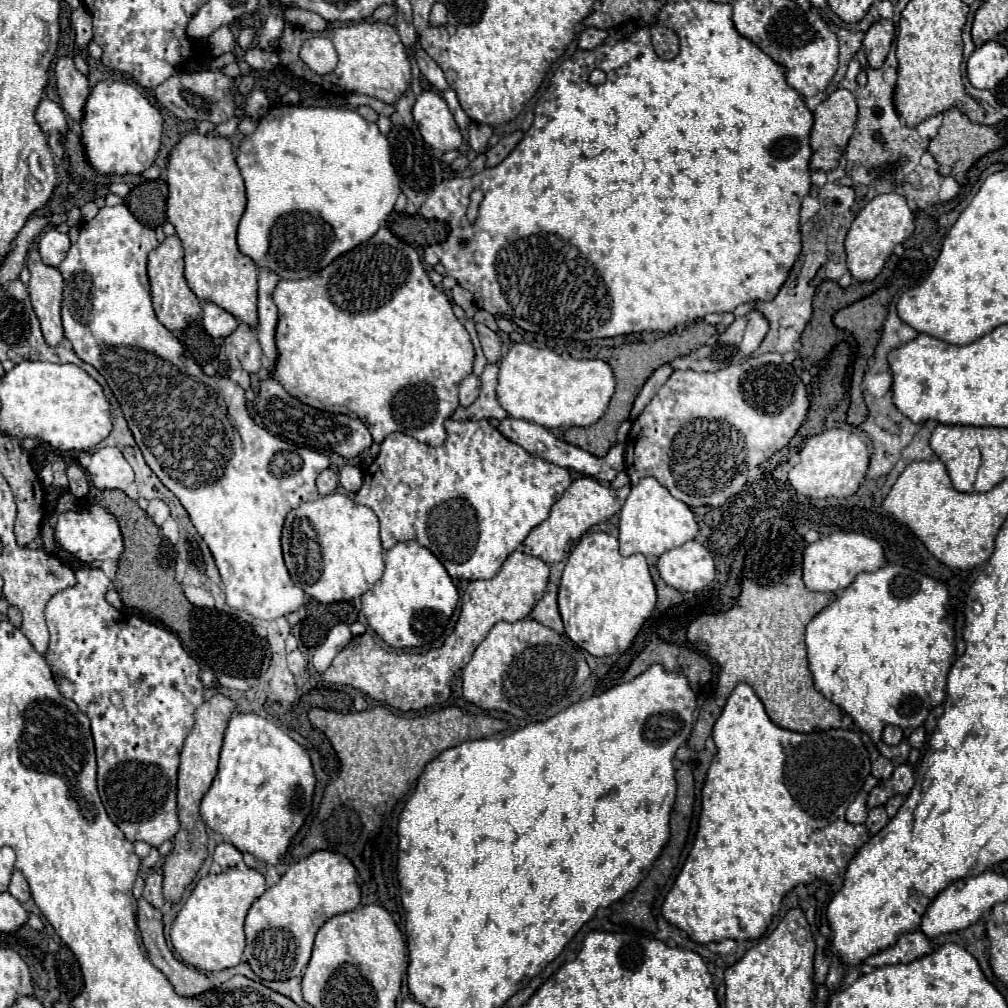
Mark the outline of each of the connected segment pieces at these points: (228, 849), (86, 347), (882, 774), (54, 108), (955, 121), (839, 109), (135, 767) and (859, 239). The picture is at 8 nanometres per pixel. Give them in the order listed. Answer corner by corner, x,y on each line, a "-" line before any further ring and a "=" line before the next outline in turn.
228,842
218,844
216,850
214,850
214,854
212,854
212,858
214,858
214,862
220,864
222,870
242,868
242,866
244,866
244,862
242,862
242,852
240,852
236,846
228,844
=
120,204
120,206
104,206
100,208
100,212
96,214
94,220
82,224
80,228
80,236
78,240
70,246
68,250
68,256
62,260
62,264
58,266
60,274
64,276
64,302
62,302
62,324
64,324
64,336
70,340
76,356
82,360
82,362
88,362
92,364
104,378
106,378
106,384
110,386
114,398
118,400
120,408
122,408
122,414
128,422
128,428
138,444
138,448
142,450
144,454
144,460
146,464
150,466
150,470
160,478
160,482
180,500
180,504
184,506
184,510
188,512
194,528
198,530
198,534
204,538
204,542
208,544
214,560
216,560
216,566
218,566
218,572
222,576
222,582
224,582
224,588
226,588
226,602
236,608
236,610
242,610
250,616
256,616
256,618
262,618
262,620
274,620
274,618
280,618
280,616
286,616
294,610
298,610
304,602
304,592
290,580
290,574
284,566
284,560
282,560
282,550
280,550
280,532
282,532
282,524
284,524
284,518
290,510
294,510
296,506
304,504
304,502
310,502
310,500
316,500
318,498
318,490
316,490
316,478
322,470
330,468
330,458
326,454
320,454
316,450
310,450
310,448
298,448
296,444
290,444
290,442
284,442
272,434
268,434
264,428
256,426
254,420
248,416
248,410
244,408
246,400
244,400
244,390
234,384
234,390
230,388
232,384
230,382
224,382
224,378
210,378
206,376
200,366
192,360
192,358
186,358
184,356
184,348
182,344
178,342
178,338
168,330
164,328
164,324
156,318
154,314
154,308
152,308
152,302
150,302
150,290
148,290
148,274
146,274
146,258
148,254
158,246
158,240
156,240
156,234
142,226
140,222
136,222
136,218
130,214
130,210
=
878,756
874,762
872,762
872,776
876,778
888,778
892,774
894,766
890,760
886,760
884,756
=
42,98
42,102
36,108
36,122
40,124
40,128
44,132
50,134
48,136
50,150
56,156
64,156
62,138
60,138
60,134
66,132
66,116
64,116
64,110
56,102
52,102
48,98
=
952,108
952,110
944,112
944,122
942,122
942,126
938,130
938,136
930,140
928,152
936,160
940,176
952,176
958,184
964,184
968,168
978,158
982,158
984,154
988,154
992,150
998,150
1000,146
1002,146
1002,140
998,138
998,134
996,134
996,130
992,126
974,124
964,114
960,114
960,110
=
840,88
840,90
834,90
824,102
820,102
814,110
814,126
812,126
812,134
810,134
810,146
812,146
812,158
810,158
810,168
812,170
834,170
836,164
838,164
838,158
842,156
846,144
848,144
848,138
852,136
852,130
854,130
854,124
856,124
856,114
858,114
858,108
856,108
856,98
=
82,568
82,570
76,570
74,574
76,574
76,584
66,590
60,590
46,604
44,614
46,614
46,624
48,624
48,632
50,632
50,644
44,654
44,660
48,662
48,666
54,674
60,694
64,698
70,698
72,702
76,702
78,708
90,718
92,736
94,736
94,744
96,744
96,760
98,760
98,792
102,796
102,804
104,804
108,816
124,832
124,836
130,842
142,840
142,842
148,842
150,846
160,846
162,842
172,840
180,828
180,822
176,816
176,772
178,772
182,744
194,726
194,710
204,702
204,686
200,682
200,668
198,668
196,660
182,648
180,640
170,630
156,626
152,622
140,620
140,618
122,616
114,606
110,606
104,598
110,580
106,578
106,574
100,568
=
880,194
880,196
872,198
860,210
860,214
854,218
854,222
846,234
846,240
844,240
846,266
852,274
852,278
860,280
860,282
874,280
880,274
880,270
884,268
884,262
892,254
894,246
900,244
902,240
906,240
912,232
914,232
914,216
912,216
904,196

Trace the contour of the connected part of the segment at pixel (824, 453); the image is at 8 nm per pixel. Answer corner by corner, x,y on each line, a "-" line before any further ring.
832,428
810,436
800,452
800,462
790,470
790,486
808,498
846,498
852,496
868,470
870,452
856,432

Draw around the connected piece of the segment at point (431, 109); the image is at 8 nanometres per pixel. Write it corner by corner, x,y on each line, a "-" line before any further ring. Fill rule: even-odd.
424,90
412,108
414,122
424,142
440,152
456,150
462,144
462,134
450,114
446,102
432,90

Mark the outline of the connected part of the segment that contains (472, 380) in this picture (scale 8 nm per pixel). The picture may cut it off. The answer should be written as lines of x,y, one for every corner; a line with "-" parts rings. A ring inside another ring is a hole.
476,374
466,376
460,382
460,406
470,406
478,398
478,392
480,392
480,378

